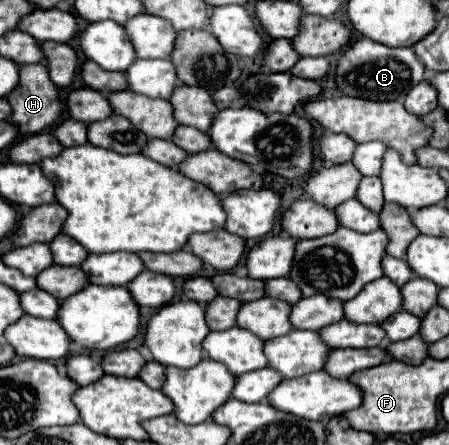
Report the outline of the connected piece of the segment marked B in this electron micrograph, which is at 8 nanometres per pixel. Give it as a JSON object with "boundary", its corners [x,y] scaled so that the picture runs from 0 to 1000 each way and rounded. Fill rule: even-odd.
{"boundary":[[[804,85],[768,112],[751,148],[751,193],[773,216],[817,225],[893,225],[920,193],[942,180],[942,139],[924,126],[920,108],[866,108],[857,99]]]}

